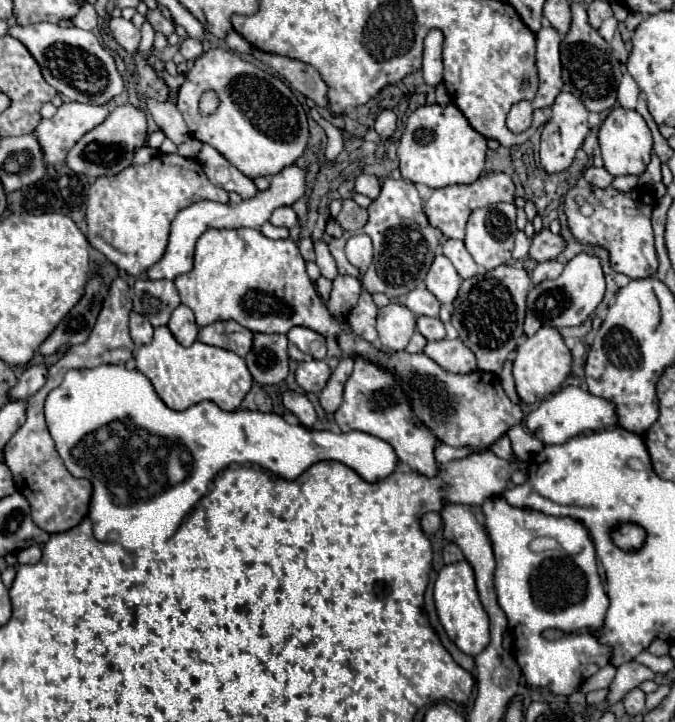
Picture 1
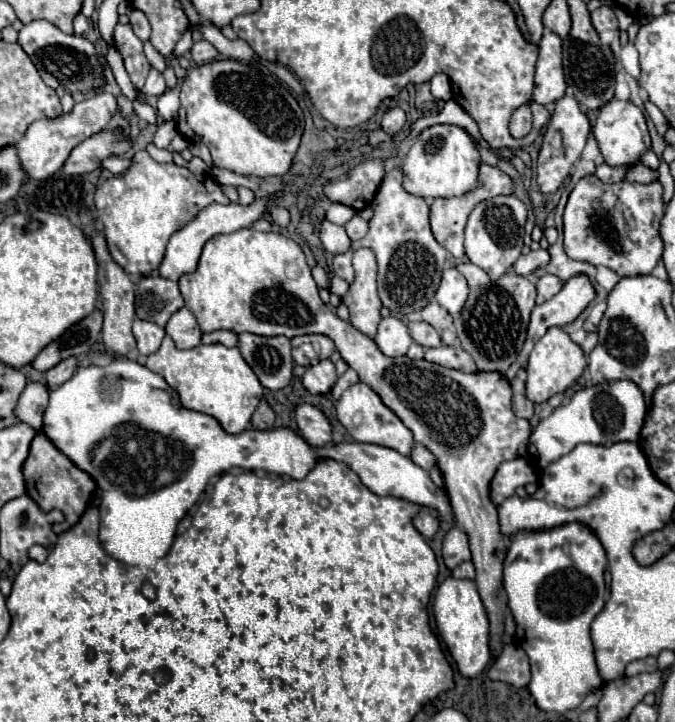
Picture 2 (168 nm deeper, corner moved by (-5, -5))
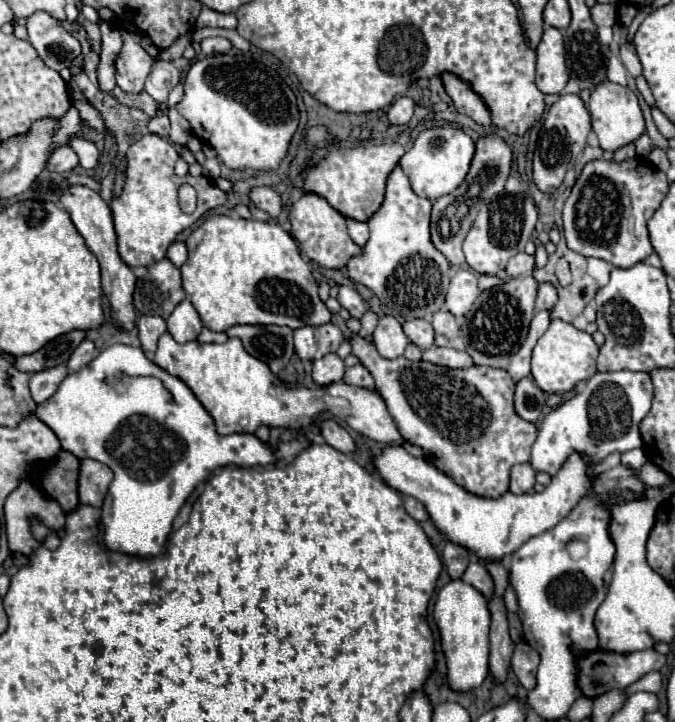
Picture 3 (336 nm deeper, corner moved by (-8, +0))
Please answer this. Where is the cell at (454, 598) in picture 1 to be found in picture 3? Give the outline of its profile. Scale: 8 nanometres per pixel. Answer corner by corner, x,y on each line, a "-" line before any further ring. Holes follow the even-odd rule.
452,580
438,592
438,598
434,604
434,620
440,630
450,688
454,692
470,692
478,688
488,676
490,610
488,610
486,598
482,598
482,594
474,590
474,586
462,580

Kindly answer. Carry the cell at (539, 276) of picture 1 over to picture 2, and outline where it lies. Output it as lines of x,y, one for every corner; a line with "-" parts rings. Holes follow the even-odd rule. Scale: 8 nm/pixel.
549,273
543,275
537,281
537,303
551,299
551,295
555,295
561,287
563,287
563,281
557,275
549,275

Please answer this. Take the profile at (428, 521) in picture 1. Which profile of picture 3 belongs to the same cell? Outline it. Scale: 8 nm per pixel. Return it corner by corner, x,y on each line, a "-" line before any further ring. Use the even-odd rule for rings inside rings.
402,496
402,500
404,500
406,512
408,512
414,520
418,520
418,522
428,520
428,512
426,512
426,508
424,508
422,502
418,502
418,500
412,498
412,496

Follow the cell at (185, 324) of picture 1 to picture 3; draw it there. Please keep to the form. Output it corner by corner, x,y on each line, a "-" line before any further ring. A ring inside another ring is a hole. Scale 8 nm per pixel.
182,300
166,322
168,322
168,332
172,334
172,338
182,344
196,340
196,336
202,330
202,320
190,300

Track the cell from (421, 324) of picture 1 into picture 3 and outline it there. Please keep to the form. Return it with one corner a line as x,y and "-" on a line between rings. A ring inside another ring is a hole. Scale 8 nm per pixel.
408,320
402,324
404,334
412,344
416,344
420,350
426,350
434,344
434,328
426,320

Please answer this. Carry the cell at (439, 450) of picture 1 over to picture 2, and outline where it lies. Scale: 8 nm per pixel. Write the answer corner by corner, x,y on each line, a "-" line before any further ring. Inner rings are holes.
417,445
417,447
413,447
413,453
411,453
411,459
421,467
421,469
425,469
425,471
429,471
435,463
437,463
437,457
427,449
427,447
423,447
423,445

